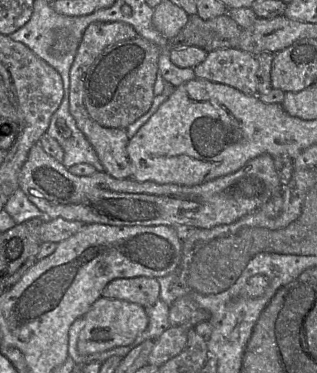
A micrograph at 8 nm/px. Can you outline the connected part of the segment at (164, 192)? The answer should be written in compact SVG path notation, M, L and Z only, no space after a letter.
M38 142L29 150L18 182L19 189L49 219L61 217L85 225L166 225L174 228L179 225L212 228L233 223L260 208L273 196L281 194L284 185L269 154L255 157L234 173L199 185L182 186L138 182L133 178L116 179L104 171L77 176L47 154Z

